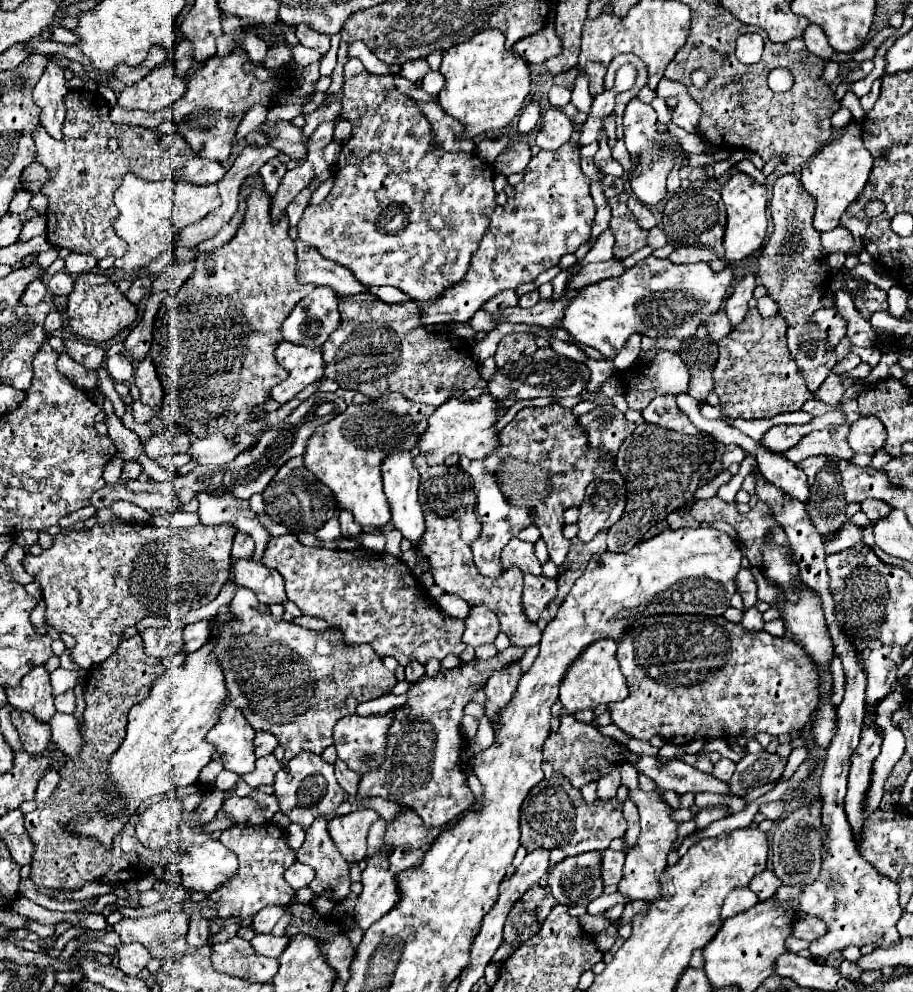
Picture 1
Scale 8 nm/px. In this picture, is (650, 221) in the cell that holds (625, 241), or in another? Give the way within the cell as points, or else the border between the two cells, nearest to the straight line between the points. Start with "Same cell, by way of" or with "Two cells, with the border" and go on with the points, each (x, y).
Two cells, with the border (629, 197), (627, 205), (628, 208), (632, 211), (632, 214), (634, 215), (634, 218), (636, 219), (638, 226), (640, 226), (642, 230), (648, 231)

